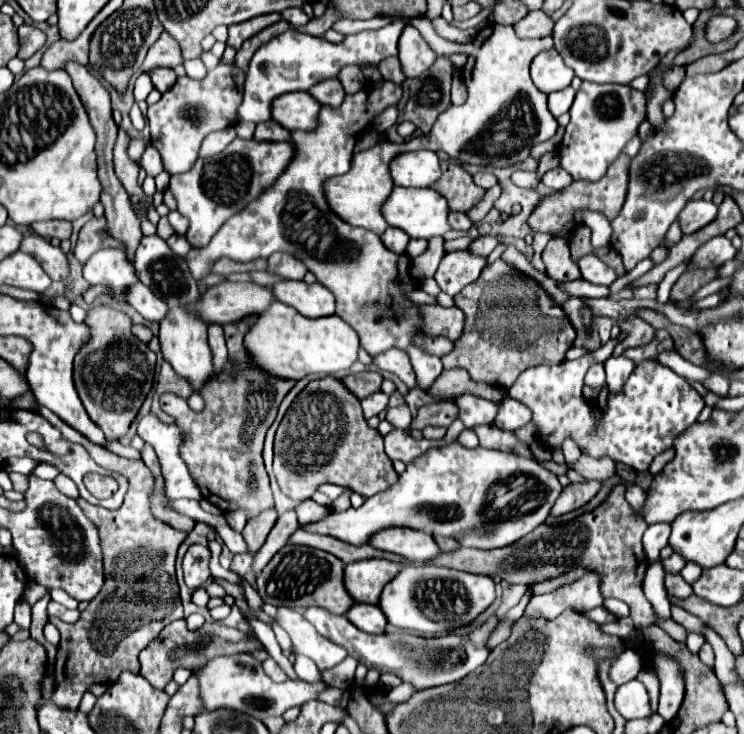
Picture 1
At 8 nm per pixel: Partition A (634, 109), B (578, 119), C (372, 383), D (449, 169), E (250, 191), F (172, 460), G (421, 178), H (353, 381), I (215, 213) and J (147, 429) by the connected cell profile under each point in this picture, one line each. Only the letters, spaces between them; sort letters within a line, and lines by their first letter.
A B
C H
D
E I
F J
G

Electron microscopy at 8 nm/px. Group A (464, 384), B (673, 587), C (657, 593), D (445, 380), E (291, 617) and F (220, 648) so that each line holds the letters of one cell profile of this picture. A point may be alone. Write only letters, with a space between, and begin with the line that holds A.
A D
B
C
E
F

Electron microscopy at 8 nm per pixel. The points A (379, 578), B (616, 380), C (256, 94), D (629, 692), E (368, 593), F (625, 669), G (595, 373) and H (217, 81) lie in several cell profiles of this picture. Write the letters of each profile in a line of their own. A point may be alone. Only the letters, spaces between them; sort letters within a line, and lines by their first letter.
A E
B
C
D
F
G
H

